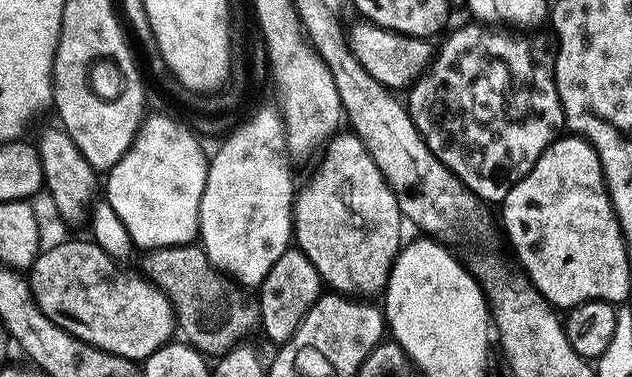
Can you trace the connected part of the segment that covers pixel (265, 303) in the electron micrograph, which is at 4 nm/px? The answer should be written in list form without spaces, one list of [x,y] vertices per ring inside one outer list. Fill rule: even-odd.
[[[290,248],[275,260],[275,268],[267,272],[259,287],[259,326],[276,344],[284,344],[295,336],[299,324],[307,316],[307,312],[323,293],[323,283],[315,264],[307,260],[307,256],[296,248]]]

